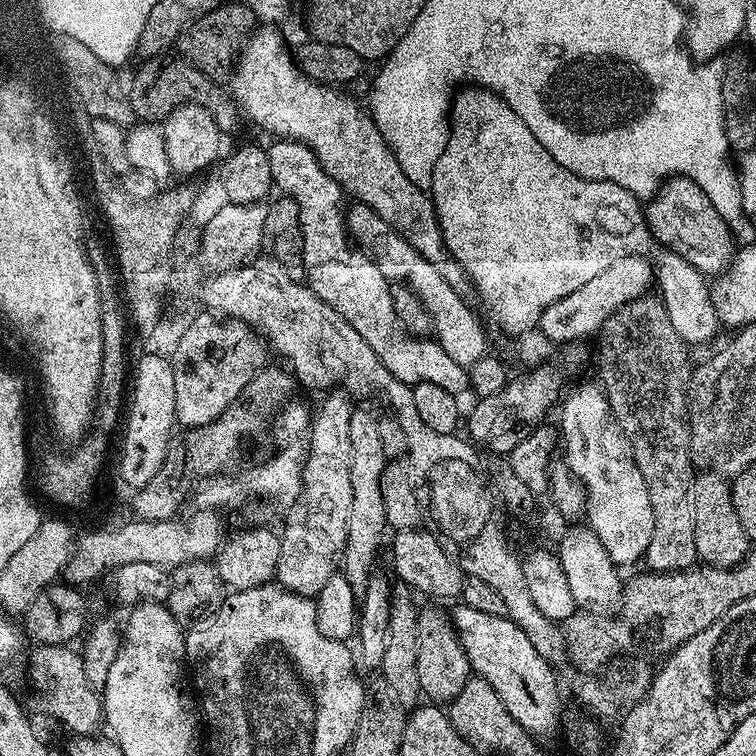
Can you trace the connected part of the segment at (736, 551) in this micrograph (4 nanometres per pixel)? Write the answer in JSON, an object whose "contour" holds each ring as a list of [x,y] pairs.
{"contour":[[[706,470],[693,479],[691,496],[698,558],[709,567],[732,568],[745,557],[752,544],[734,509],[731,485],[725,477]]]}

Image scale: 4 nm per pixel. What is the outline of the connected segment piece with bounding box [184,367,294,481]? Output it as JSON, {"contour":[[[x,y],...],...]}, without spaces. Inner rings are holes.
{"contour":[[[261,367],[240,395],[240,399],[230,405],[219,418],[201,428],[187,429],[188,437],[184,440],[184,468],[194,479],[207,481],[209,478],[219,477],[227,473],[224,472],[227,468],[243,462],[244,447],[251,442],[252,436],[258,435],[267,426],[272,408],[279,409],[291,397],[288,395],[292,392],[292,384],[294,385],[293,373],[280,368]]]}

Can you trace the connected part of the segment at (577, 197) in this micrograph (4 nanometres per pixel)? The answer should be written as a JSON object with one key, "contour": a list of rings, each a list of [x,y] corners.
{"contour":[[[468,86],[465,89],[465,92],[457,91],[451,101],[448,144],[442,150],[432,175],[430,195],[438,214],[442,238],[448,248],[448,255],[457,260],[464,268],[464,273],[471,280],[477,297],[504,296],[504,320],[533,320],[535,324],[539,325],[540,315],[546,310],[546,306],[558,302],[558,298],[566,298],[566,294],[578,290],[578,286],[586,286],[586,282],[590,282],[590,278],[602,274],[602,270],[606,270],[606,266],[610,266],[610,262],[623,256],[635,256],[645,251],[644,247],[650,244],[650,233],[648,221],[644,218],[644,208],[641,201],[630,194],[630,190],[622,190],[622,186],[618,186],[614,182],[587,180],[566,170],[566,166],[554,162],[554,158],[548,153],[546,146],[542,146],[542,142],[538,142],[538,138],[534,138],[534,134],[530,134],[526,122],[522,122],[522,118],[518,118],[518,114],[514,114],[514,110],[510,110],[510,106],[501,96],[496,96],[487,88],[479,86]]]}

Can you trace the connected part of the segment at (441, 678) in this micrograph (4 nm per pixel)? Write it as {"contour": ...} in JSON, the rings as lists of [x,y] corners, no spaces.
{"contour":[[[421,607],[418,612],[418,682],[420,691],[436,706],[451,704],[458,694],[462,694],[462,686],[473,675],[466,650],[456,632],[449,613],[440,608]]]}

